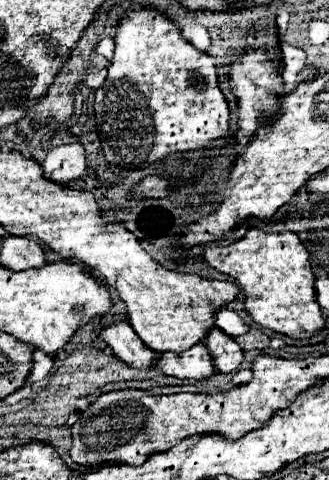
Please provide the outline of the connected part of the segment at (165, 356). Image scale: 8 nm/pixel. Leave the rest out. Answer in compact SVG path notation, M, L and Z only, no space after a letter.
M204 343L194 345L184 353L162 353L158 367L166 375L172 375L178 379L196 379L196 381L210 379L216 373L214 361Z

